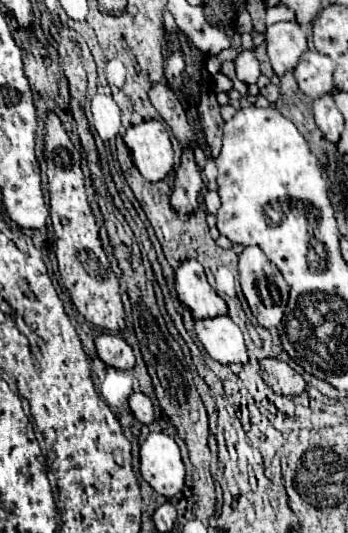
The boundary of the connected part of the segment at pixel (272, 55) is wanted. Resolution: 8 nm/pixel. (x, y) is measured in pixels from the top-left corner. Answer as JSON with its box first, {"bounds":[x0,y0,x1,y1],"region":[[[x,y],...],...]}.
{"bounds":[267,22,307,76],"region":[[[277,22],[267,28],[267,54],[277,76],[295,70],[299,56],[307,50],[307,36],[295,22]]]}

